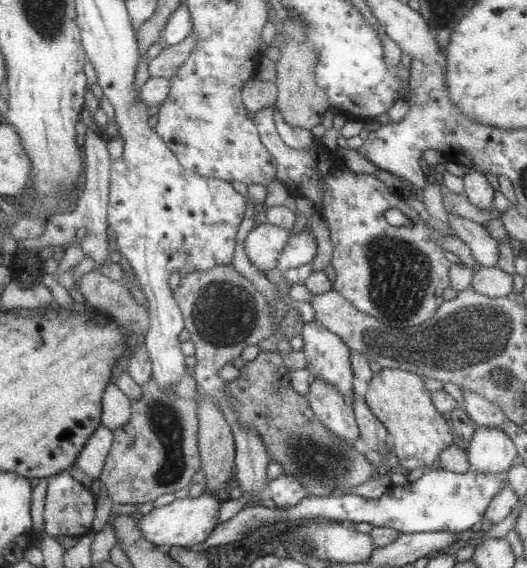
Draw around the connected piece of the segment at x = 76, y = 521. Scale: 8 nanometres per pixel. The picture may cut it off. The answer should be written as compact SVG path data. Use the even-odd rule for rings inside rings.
M63 470L55 475L52 475L49 478L46 494L44 497L44 505L43 505L43 531L31 531L30 539L33 541L41 540L46 534L53 537L55 540L59 536L67 536L67 537L79 537L85 535L87 532L91 531L91 521L93 521L93 513L95 513L95 501L96 498L93 497L89 488L85 487L79 481L73 479L73 477L69 474L69 471Z

